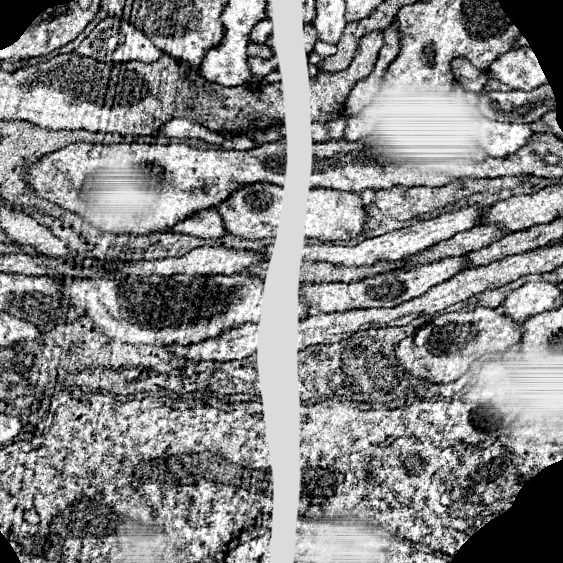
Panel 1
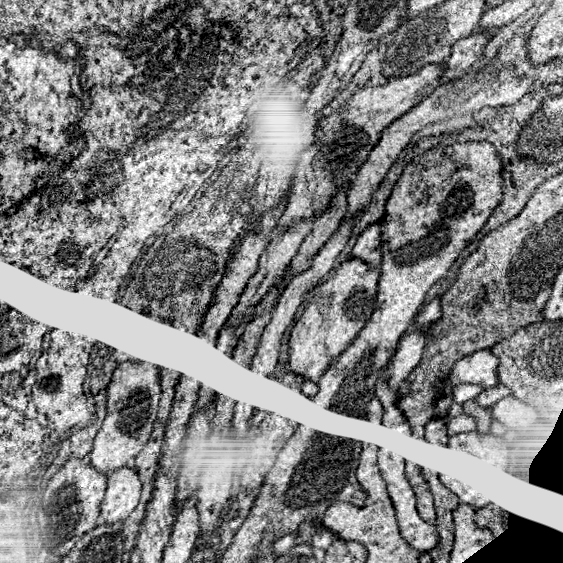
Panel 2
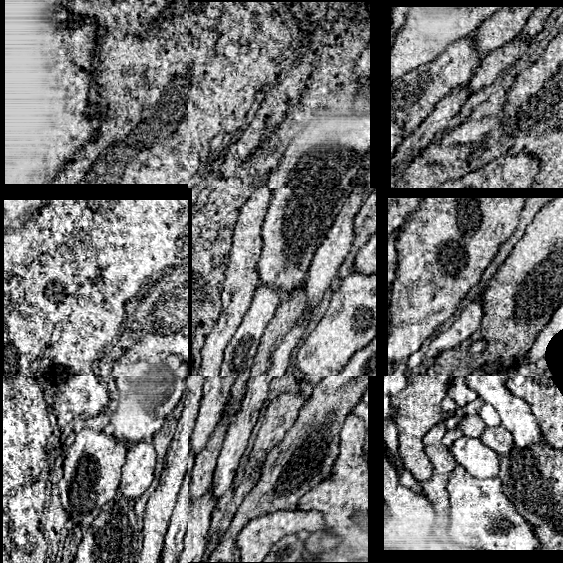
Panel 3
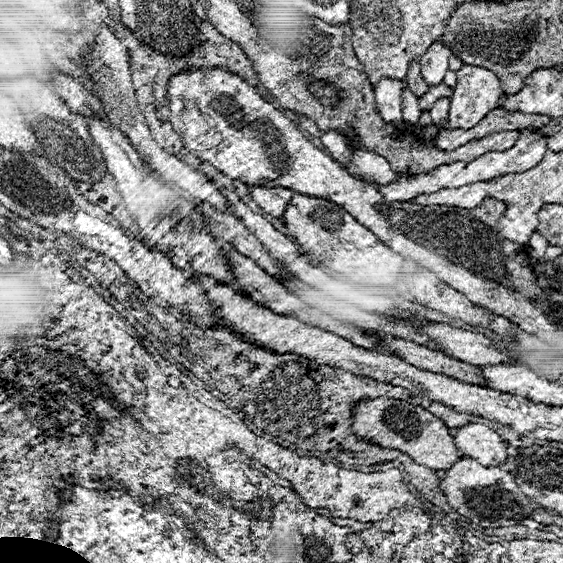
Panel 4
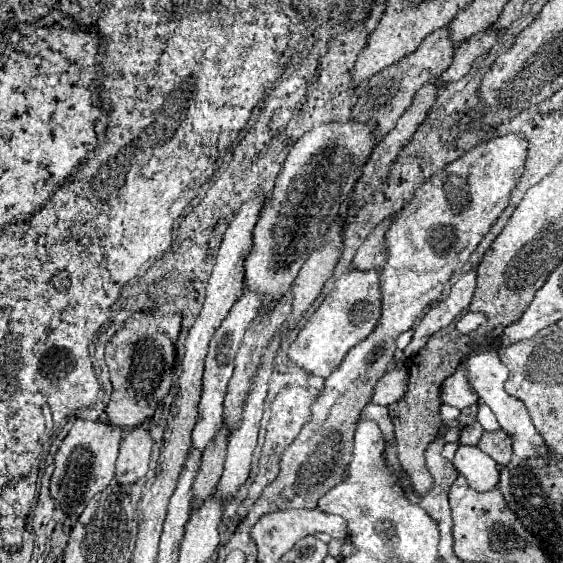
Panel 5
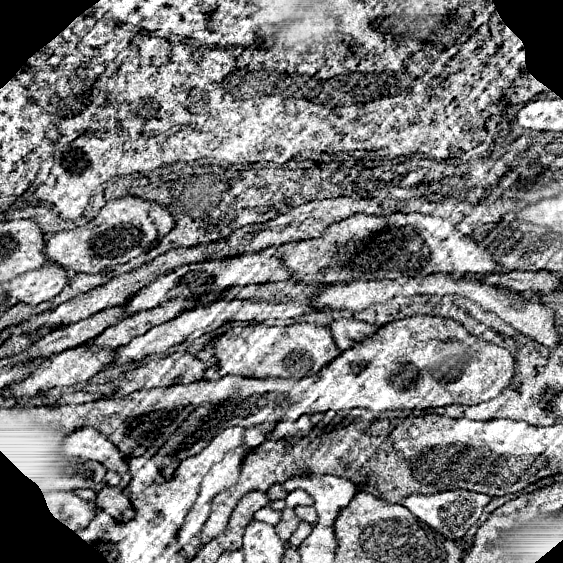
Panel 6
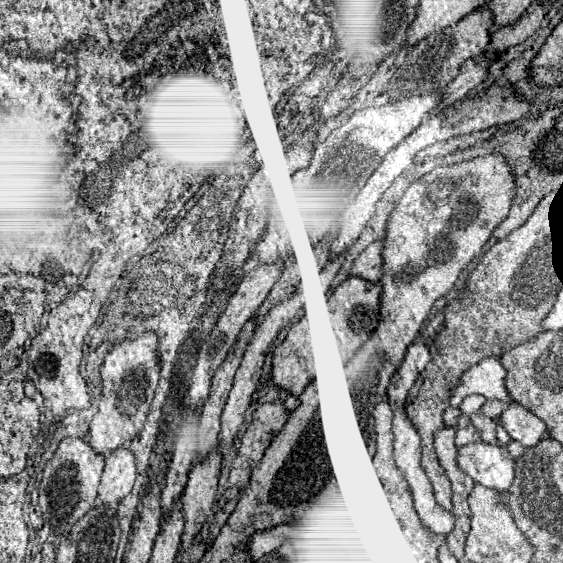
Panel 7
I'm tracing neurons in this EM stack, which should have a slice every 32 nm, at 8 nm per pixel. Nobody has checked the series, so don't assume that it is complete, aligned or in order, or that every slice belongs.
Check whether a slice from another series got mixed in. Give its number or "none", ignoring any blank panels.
none

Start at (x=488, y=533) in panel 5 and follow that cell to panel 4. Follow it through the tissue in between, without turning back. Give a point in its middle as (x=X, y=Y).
(x=551, y=91)

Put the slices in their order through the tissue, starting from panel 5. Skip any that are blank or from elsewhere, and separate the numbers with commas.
5, 3, 1, 6, 7, 2, 4

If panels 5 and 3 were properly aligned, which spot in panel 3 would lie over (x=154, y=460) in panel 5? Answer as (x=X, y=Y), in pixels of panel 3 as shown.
(x=159, y=471)

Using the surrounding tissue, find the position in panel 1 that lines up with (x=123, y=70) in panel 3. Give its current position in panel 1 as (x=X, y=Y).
(x=198, y=528)

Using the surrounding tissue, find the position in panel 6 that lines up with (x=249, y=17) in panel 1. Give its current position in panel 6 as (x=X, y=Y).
(x=315, y=544)

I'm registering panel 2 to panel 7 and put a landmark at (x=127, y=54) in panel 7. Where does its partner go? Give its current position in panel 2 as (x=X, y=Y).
(x=137, y=45)

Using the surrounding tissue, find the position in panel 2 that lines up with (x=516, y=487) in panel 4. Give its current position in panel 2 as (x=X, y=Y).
(x=78, y=541)

